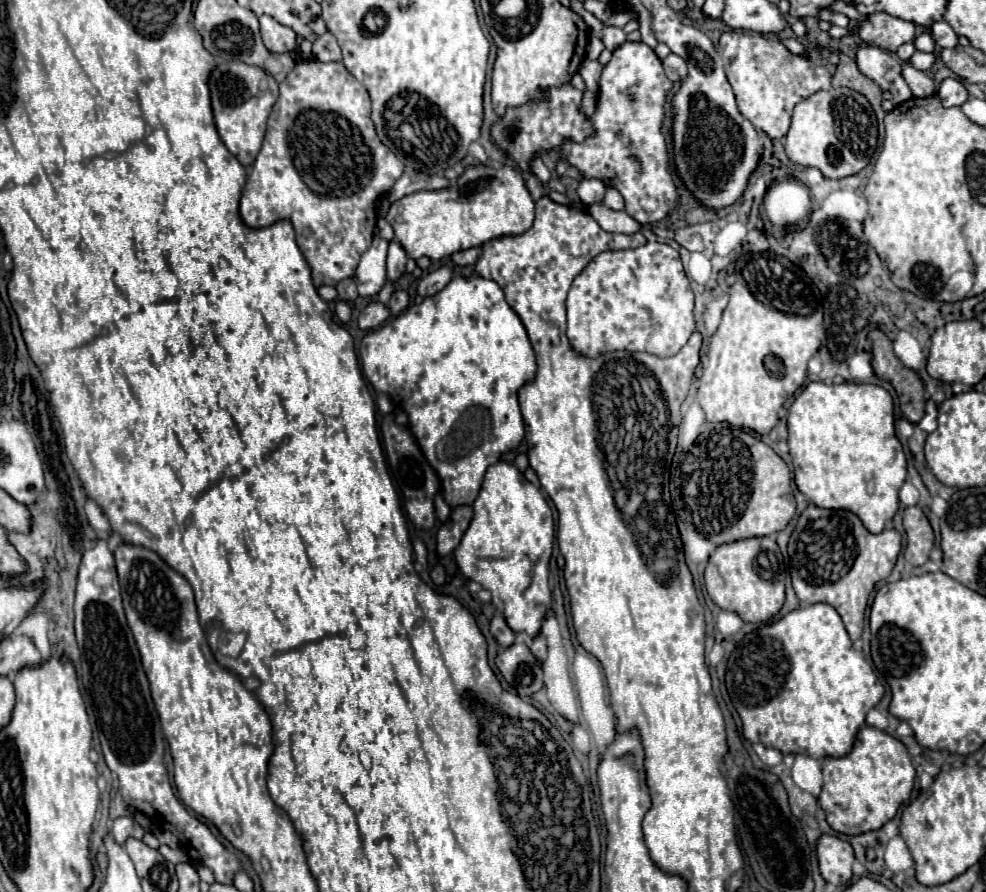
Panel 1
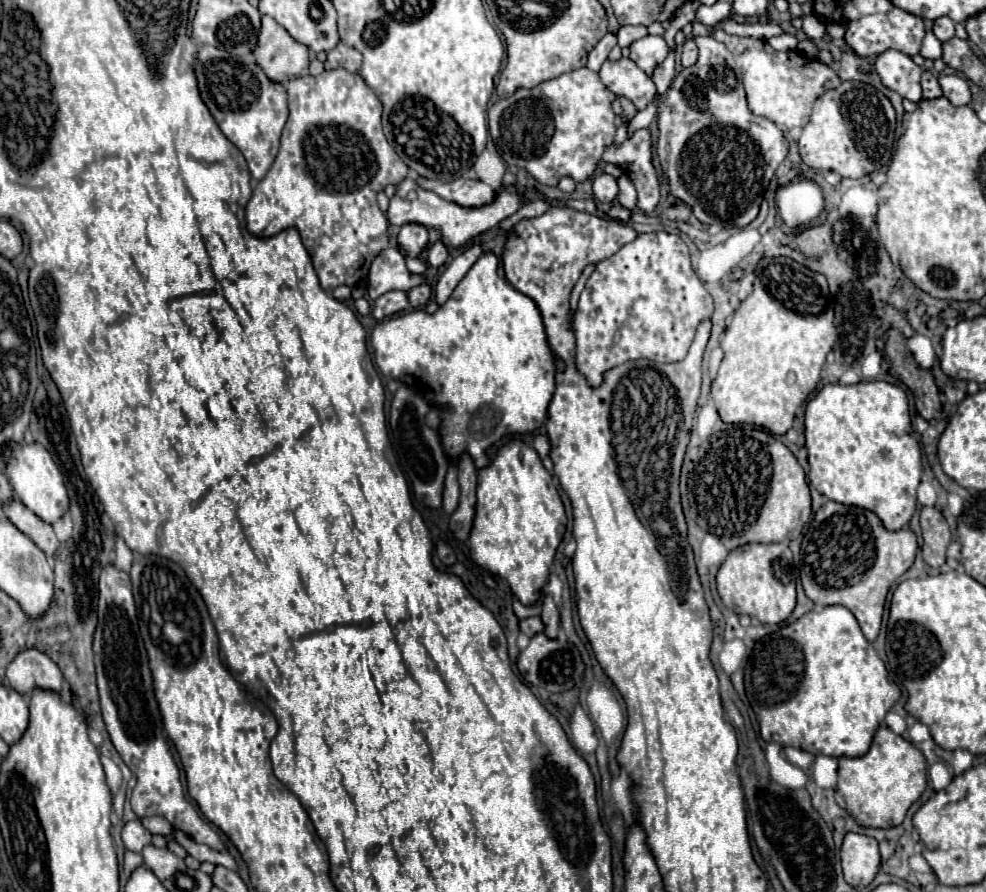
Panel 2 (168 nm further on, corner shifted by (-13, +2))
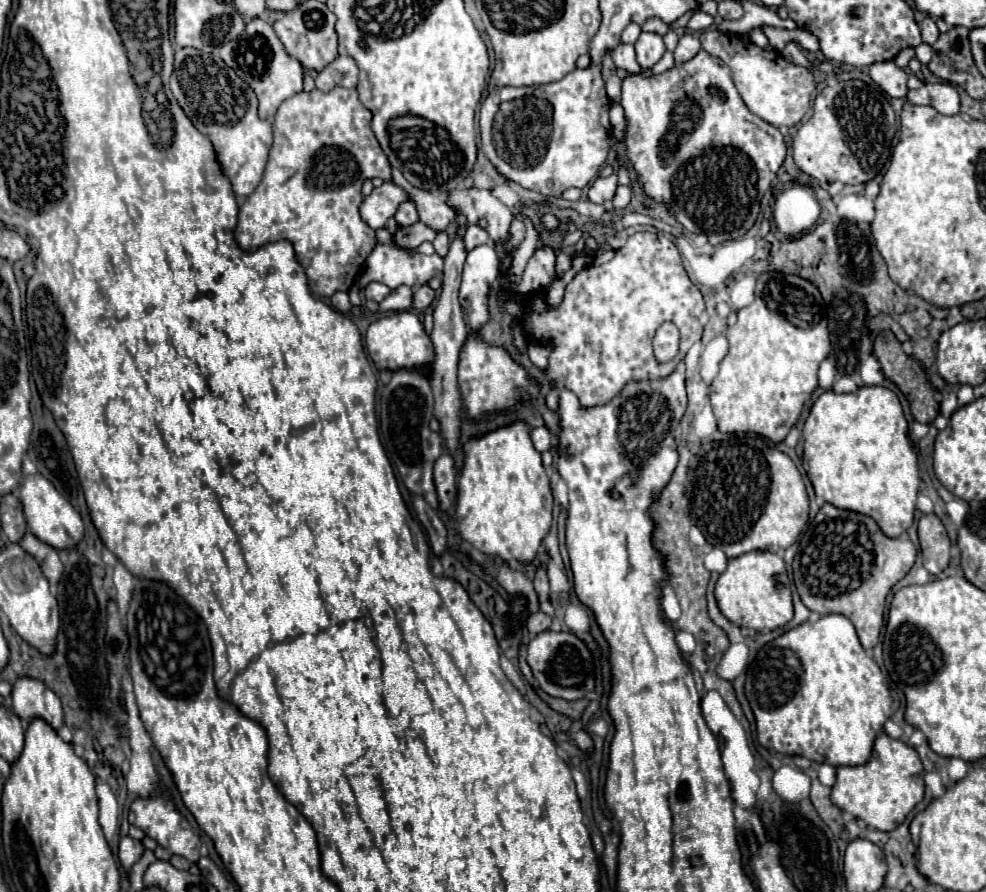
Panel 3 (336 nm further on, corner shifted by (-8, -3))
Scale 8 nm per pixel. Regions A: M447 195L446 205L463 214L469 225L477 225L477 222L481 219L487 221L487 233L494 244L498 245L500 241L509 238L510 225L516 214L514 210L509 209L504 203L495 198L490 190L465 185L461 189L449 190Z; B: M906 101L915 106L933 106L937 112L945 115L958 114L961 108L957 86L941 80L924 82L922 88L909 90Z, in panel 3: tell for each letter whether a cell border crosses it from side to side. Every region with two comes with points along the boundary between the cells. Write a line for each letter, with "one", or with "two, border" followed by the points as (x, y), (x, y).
A: one
B: one

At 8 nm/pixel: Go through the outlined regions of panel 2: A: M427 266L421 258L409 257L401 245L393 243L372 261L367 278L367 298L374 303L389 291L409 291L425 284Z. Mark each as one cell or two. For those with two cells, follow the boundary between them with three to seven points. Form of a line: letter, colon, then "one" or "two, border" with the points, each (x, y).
A: two, border (394, 245), (404, 257), (407, 268), (413, 273), (423, 274)

